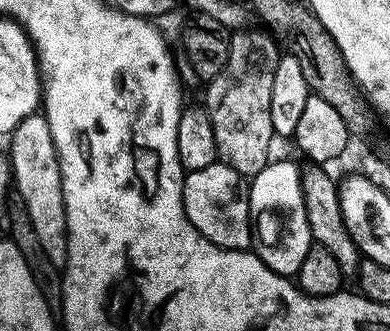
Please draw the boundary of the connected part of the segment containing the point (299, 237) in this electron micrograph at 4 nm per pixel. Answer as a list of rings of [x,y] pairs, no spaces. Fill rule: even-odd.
[[[270,160],[249,185],[249,220],[253,227],[252,248],[271,271],[295,275],[307,255],[313,236],[307,223],[298,166],[289,161]]]

